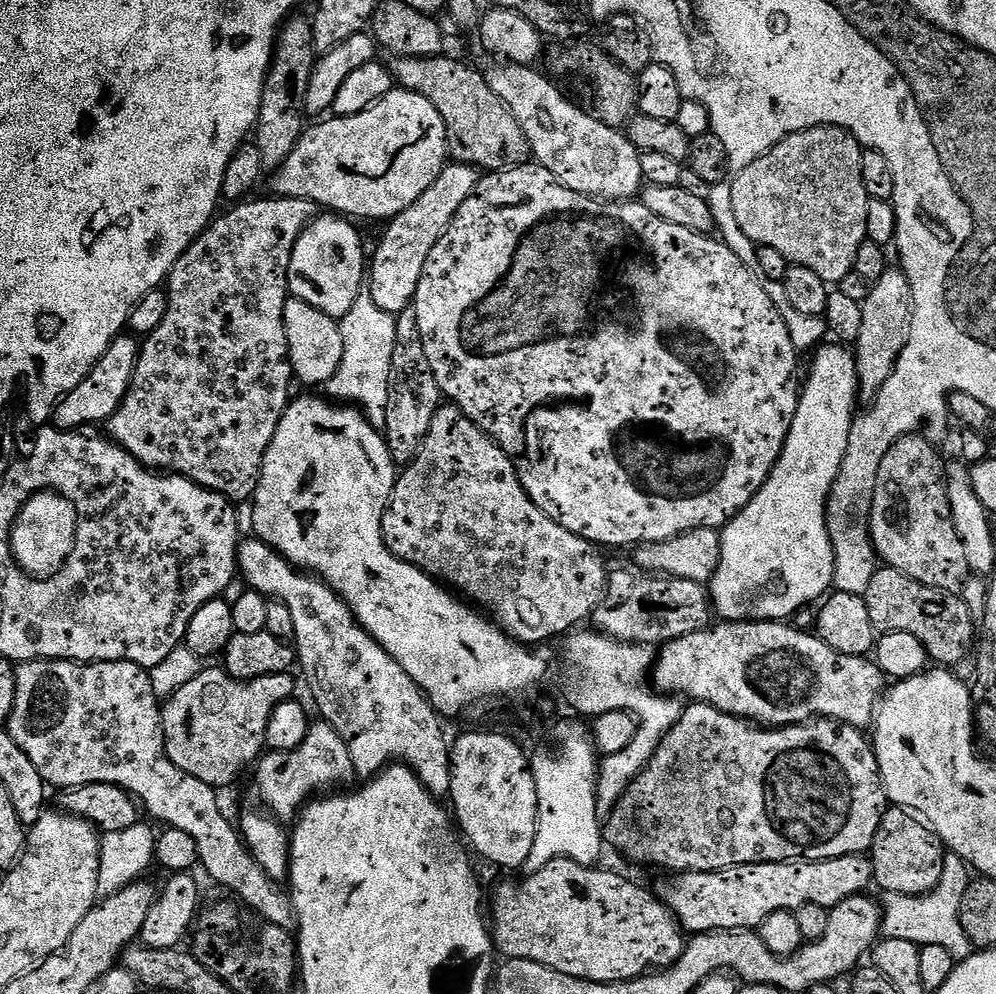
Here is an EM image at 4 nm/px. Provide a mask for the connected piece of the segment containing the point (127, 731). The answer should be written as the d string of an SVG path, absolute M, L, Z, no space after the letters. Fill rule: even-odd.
M28 660L24 664L16 664L16 682L14 714L10 714L6 730L10 738L26 750L26 758L34 762L45 785L52 787L53 784L56 790L67 790L87 784L113 784L126 790L147 815L149 812L153 816L153 821L161 820L161 825L182 830L194 838L199 867L208 871L214 883L229 888L237 896L233 896L237 901L245 905L248 903L264 924L286 929L293 927L296 912L292 909L291 895L287 891L279 892L276 889L279 887L274 886L262 866L254 862L233 821L231 824L224 817L220 800L216 797L219 796L217 789L178 770L178 766L174 766L164 753L162 702L154 694L149 669L125 660L97 664L75 664L72 660Z

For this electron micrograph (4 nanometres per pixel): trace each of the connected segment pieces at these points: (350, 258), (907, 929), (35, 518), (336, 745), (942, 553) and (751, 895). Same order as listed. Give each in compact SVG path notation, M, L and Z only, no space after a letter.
M324 214L309 223L290 258L288 291L291 295L310 302L322 314L339 318L348 313L366 284L366 252L364 256L364 244L355 226L351 219L336 214Z
M945 855L942 866L942 878L933 892L924 896L893 896L885 895L882 900L882 919L880 931L883 939L903 938L906 942L914 942L921 946L942 946L950 950L957 962L971 956L974 949L970 938L966 938L966 930L962 930L960 911L962 897L970 883L970 866L960 856Z
M37 492L19 512L12 527L11 548L20 568L29 575L47 579L68 560L76 541L77 514L65 496L56 492Z
M323 722L309 723L306 738L302 738L302 742L294 746L294 750L265 751L255 765L255 772L256 788L260 791L259 803L281 822L295 821L304 805L317 794L339 789L336 788L339 784L348 784L357 779L356 767L354 762L350 762L350 750L346 750L342 734L338 734L334 726Z
M913 434L911 436L903 436L894 442L894 446L890 446L890 450L886 450L886 458L882 458L882 462L876 471L876 489L872 495L872 508L868 511L866 523L868 525L868 539L872 541L873 553L878 557L881 565L898 570L902 574L906 574L910 578L914 578L914 582L922 582L922 586L930 586L939 592L951 592L953 594L963 593L965 584L970 579L968 571L968 563L966 562L966 554L962 547L962 538L958 538L958 530L954 530L952 525L952 511L950 510L950 498L948 490L944 483L946 480L946 460L940 457L940 452L924 437L924 434Z
M864 854L833 860L794 860L787 864L736 864L733 868L722 869L721 872L681 872L671 879L664 888L662 899L688 934L733 932L743 928L758 930L764 925L766 918L770 918L770 914L795 913L796 909L807 904L830 910L846 898L867 893L868 884L870 888L873 883L872 861Z

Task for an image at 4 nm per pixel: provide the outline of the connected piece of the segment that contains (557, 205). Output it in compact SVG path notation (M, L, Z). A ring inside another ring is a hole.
M529 162L517 168L507 168L504 172L489 172L481 175L478 186L466 202L458 210L458 214L450 222L446 234L438 238L434 250L430 250L430 258L426 258L426 266L422 266L422 278L418 282L414 307L418 314L418 330L422 330L422 346L426 346L426 358L430 361L430 370L434 370L434 378L438 382L441 393L448 396L455 407L461 408L481 428L487 436L499 444L500 449L512 457L512 465L516 467L518 478L526 490L526 494L558 526L566 526L570 534L578 534L590 543L608 548L628 548L641 544L657 544L680 536L683 532L699 528L723 529L730 521L746 507L758 494L766 478L774 470L778 458L784 449L786 438L790 434L790 426L794 422L794 414L798 410L798 402L802 384L796 381L796 359L798 353L794 342L790 342L790 330L786 330L786 322L782 322L782 314L770 302L766 290L760 285L761 277L750 274L746 266L724 245L723 240L711 235L703 236L694 230L686 230L686 226L674 226L674 222L662 222L658 214L650 214L643 202L605 202L595 196L583 196L566 186L562 186L540 164Z

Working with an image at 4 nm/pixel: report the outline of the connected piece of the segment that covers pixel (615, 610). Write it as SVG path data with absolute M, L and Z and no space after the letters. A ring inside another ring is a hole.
M643 570L632 572L613 571L608 577L608 588L604 592L602 602L592 613L590 620L605 636L613 636L627 644L646 644L663 646L669 640L677 640L686 634L700 632L709 627L714 620L714 609L709 589L698 582L690 582L673 576L649 574Z

